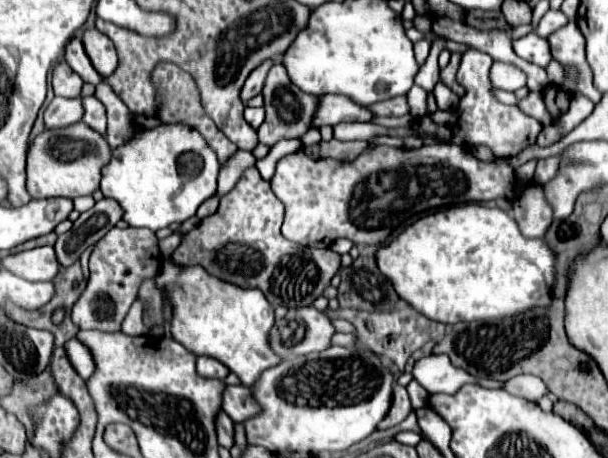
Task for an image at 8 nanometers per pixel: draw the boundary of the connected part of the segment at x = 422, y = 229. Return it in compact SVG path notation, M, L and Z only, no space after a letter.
M479 203L449 207L433 215L421 217L407 225L391 243L375 251L379 271L391 281L393 289L415 311L441 323L487 321L517 315L535 305L549 305L551 283L555 277L555 255L543 239L527 239L521 235L513 217L503 209L489 209Z

